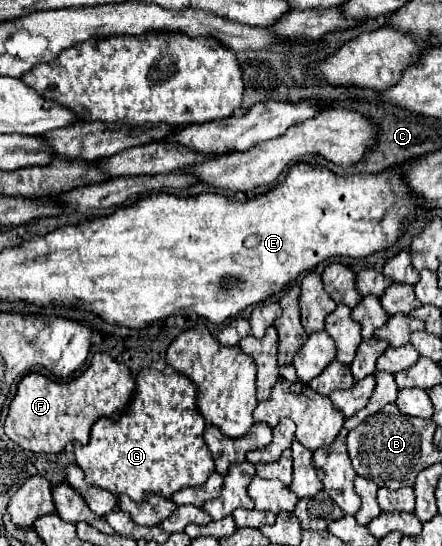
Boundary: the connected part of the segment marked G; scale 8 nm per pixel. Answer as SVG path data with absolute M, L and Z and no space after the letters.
M142 369L136 375L136 391L132 395L132 403L128 403L120 419L112 421L102 417L92 425L90 443L84 447L74 447L76 463L86 473L86 481L90 485L104 487L114 495L126 493L136 503L140 503L150 493L172 497L184 487L200 487L214 471L212 455L202 437L204 429L206 421L196 407L196 385L186 375L170 369Z

